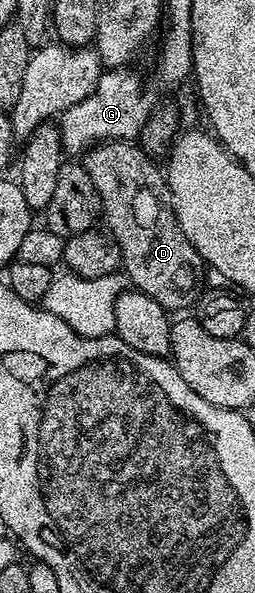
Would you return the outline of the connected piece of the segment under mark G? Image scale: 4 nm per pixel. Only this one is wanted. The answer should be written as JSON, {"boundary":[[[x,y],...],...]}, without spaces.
{"boundary":[[[131,67],[109,68],[101,71],[98,86],[82,102],[70,106],[58,120],[63,151],[87,153],[97,142],[110,140],[135,141],[158,101],[144,80]]]}

